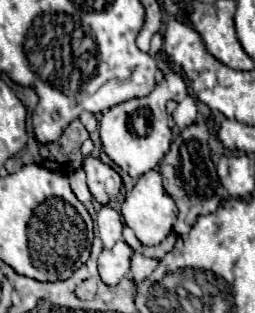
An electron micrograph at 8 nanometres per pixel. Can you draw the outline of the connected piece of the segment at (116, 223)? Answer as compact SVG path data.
M110 205L100 207L100 211L96 215L96 223L98 223L100 239L104 241L106 249L122 239L122 217Z

